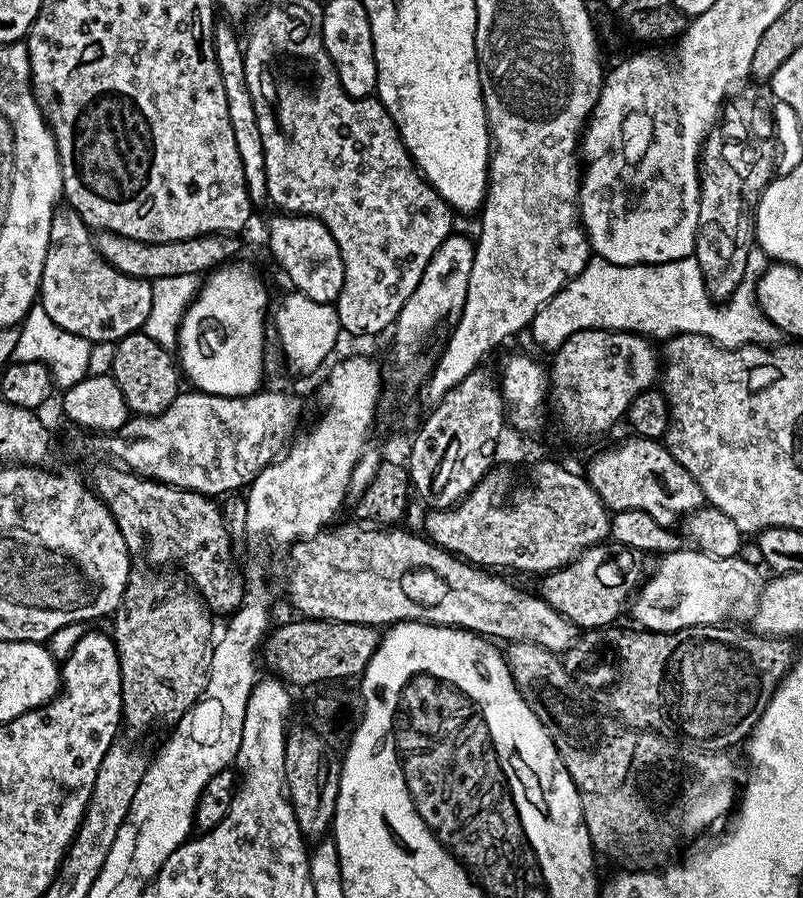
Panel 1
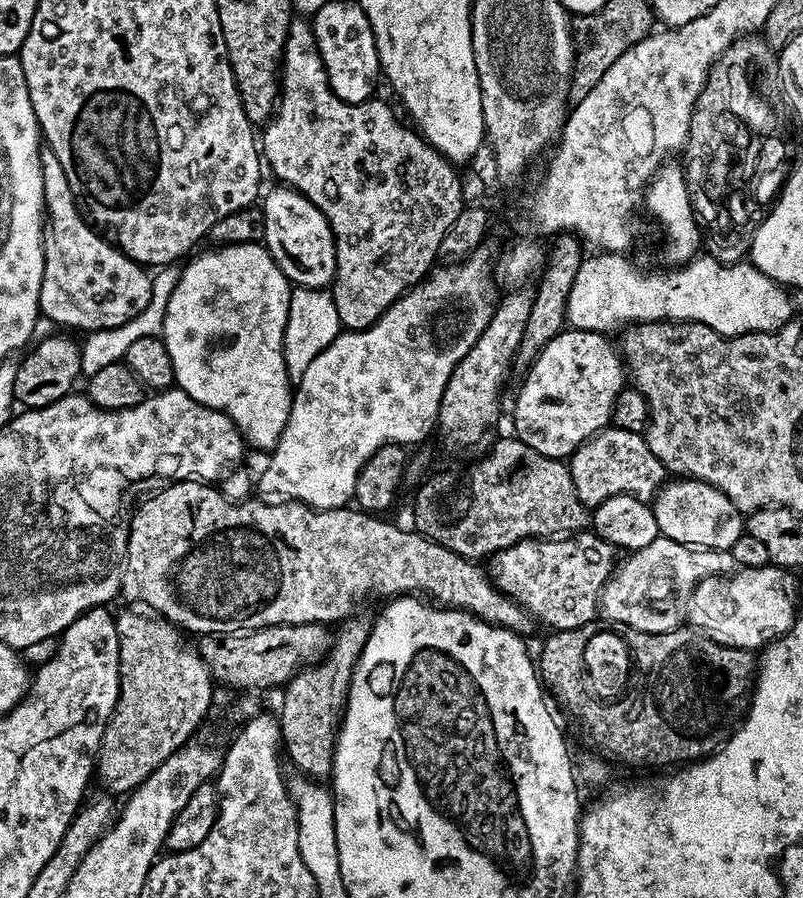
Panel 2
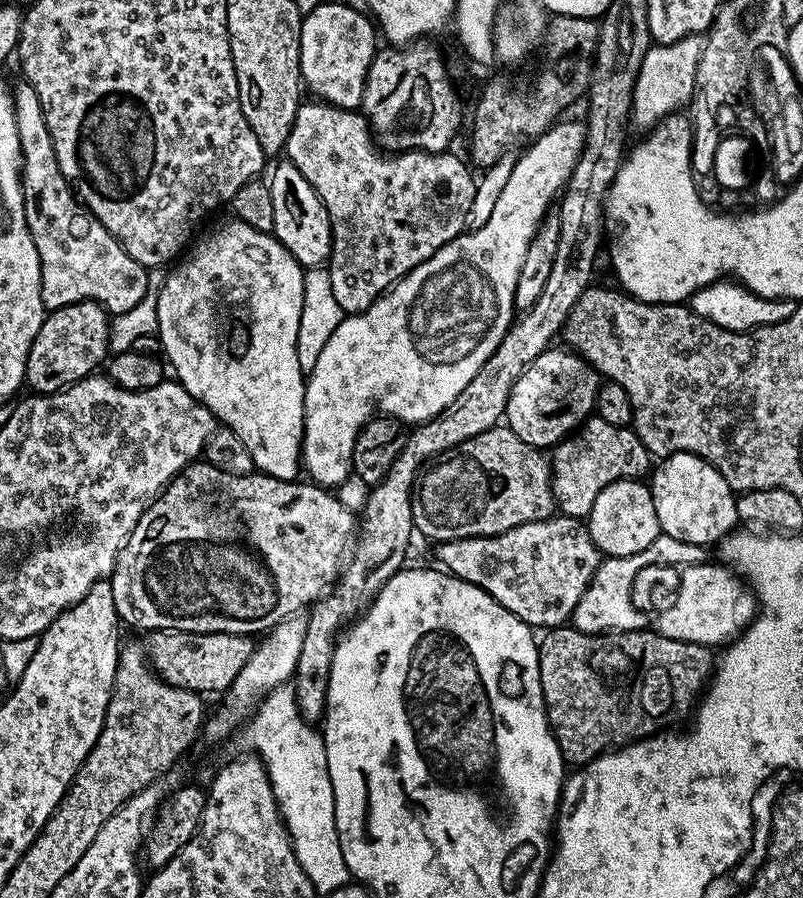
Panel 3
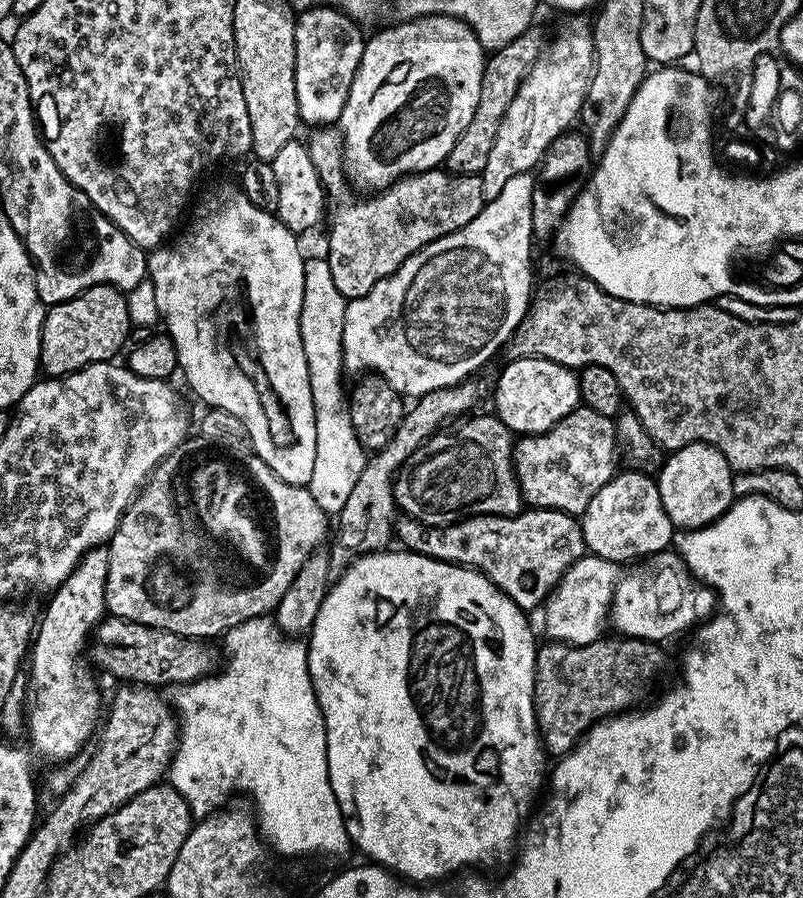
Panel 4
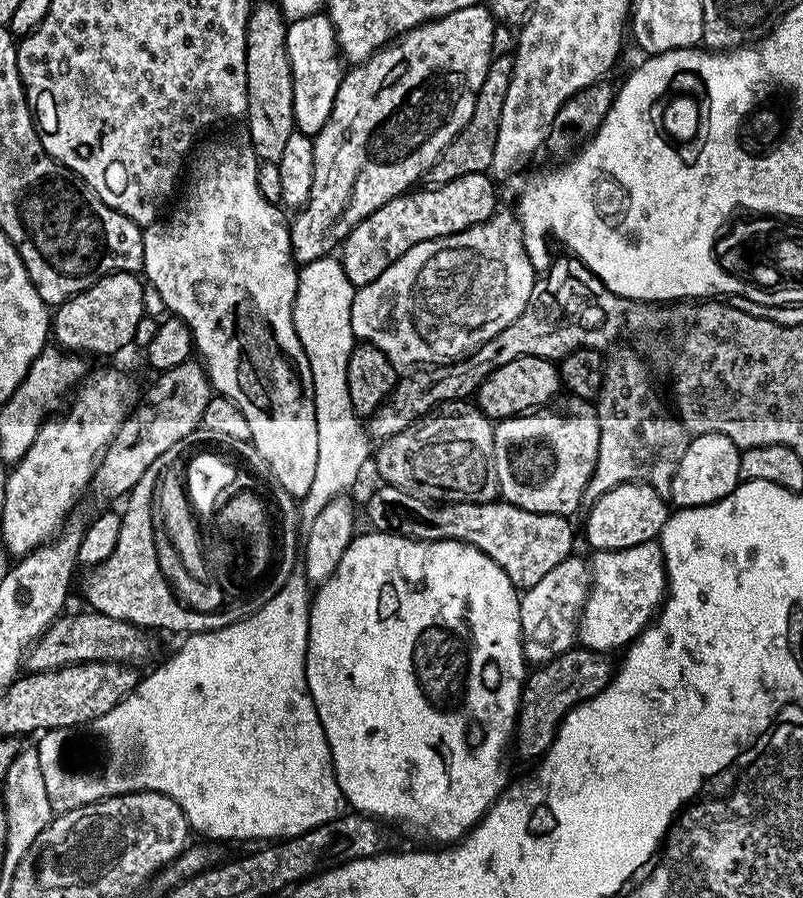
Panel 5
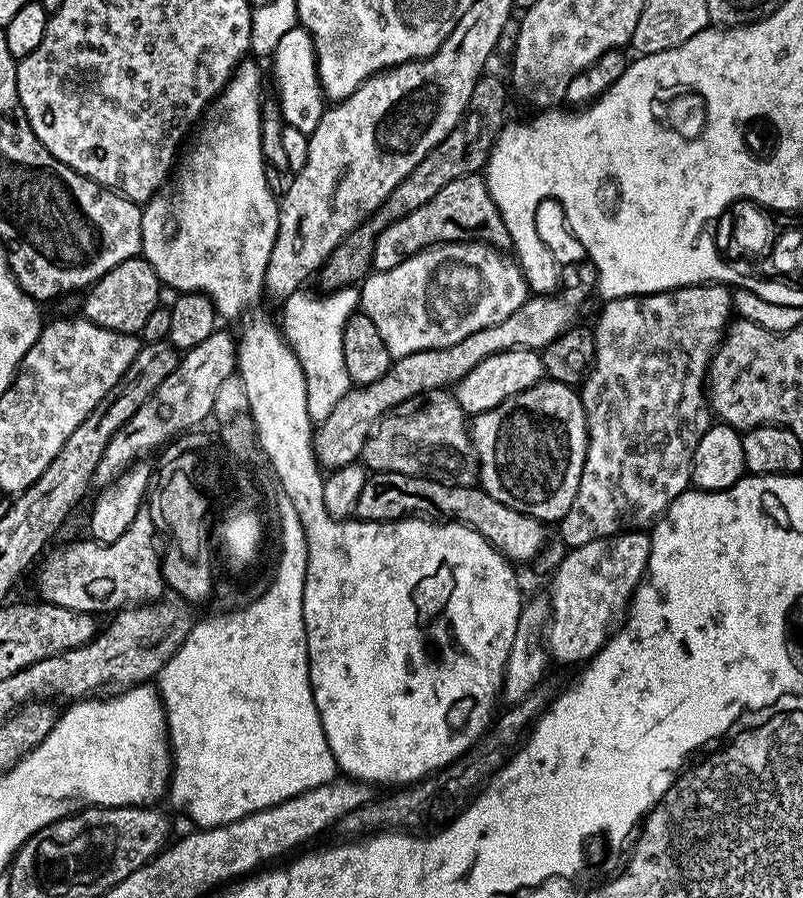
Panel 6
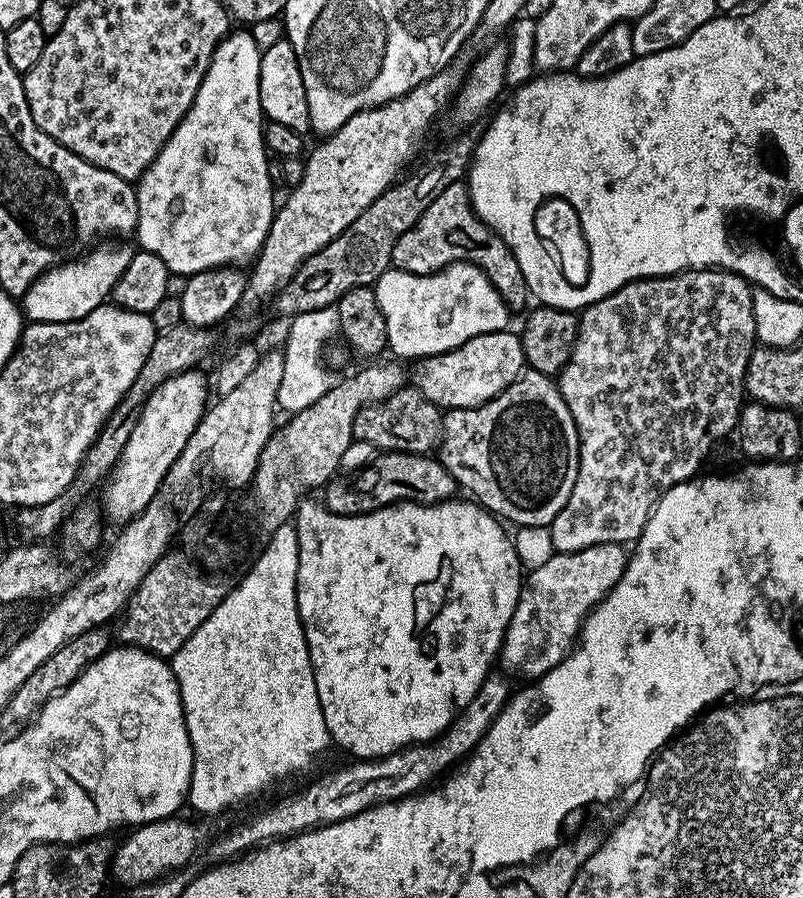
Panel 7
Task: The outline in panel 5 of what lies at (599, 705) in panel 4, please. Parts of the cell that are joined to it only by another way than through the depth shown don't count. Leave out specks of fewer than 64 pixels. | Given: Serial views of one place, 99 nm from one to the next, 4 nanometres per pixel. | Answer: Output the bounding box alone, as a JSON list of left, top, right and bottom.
[514,646,614,762]

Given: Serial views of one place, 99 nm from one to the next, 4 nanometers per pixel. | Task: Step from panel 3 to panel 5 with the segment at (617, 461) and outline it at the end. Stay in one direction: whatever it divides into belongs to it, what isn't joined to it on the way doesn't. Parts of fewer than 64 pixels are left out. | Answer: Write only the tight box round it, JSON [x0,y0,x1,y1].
[494,399,598,517]

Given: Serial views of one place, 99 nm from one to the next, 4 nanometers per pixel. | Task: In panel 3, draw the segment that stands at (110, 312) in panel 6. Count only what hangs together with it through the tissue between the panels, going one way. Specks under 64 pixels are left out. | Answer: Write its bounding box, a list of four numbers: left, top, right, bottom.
[24,300,110,394]

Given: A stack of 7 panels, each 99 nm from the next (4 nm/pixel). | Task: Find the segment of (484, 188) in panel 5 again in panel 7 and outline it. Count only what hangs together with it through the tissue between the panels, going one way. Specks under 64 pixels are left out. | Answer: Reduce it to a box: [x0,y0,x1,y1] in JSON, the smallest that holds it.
[392,182,530,310]

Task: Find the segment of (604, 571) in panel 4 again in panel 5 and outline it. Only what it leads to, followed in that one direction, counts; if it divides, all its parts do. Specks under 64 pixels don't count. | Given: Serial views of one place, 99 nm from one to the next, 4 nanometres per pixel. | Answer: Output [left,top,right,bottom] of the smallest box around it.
[520,554,590,666]

